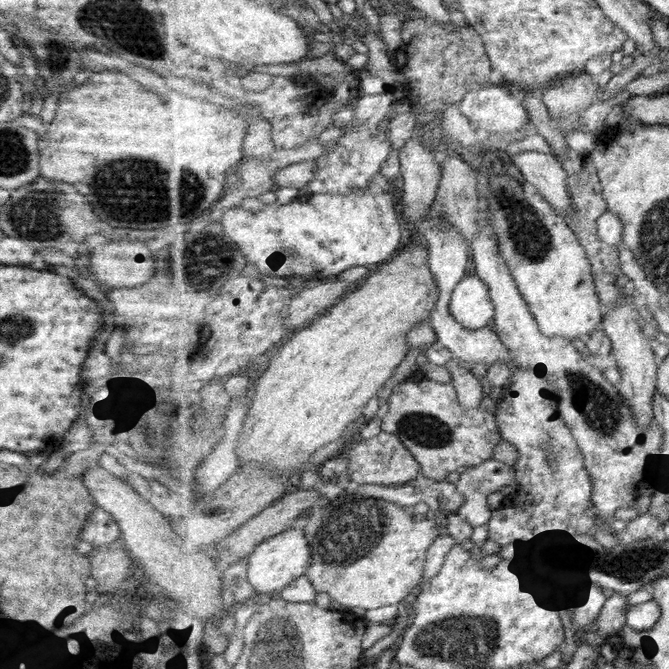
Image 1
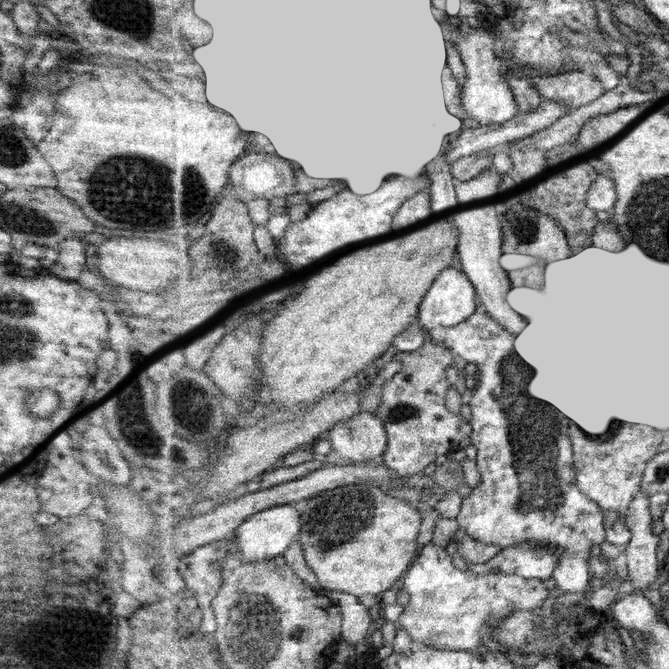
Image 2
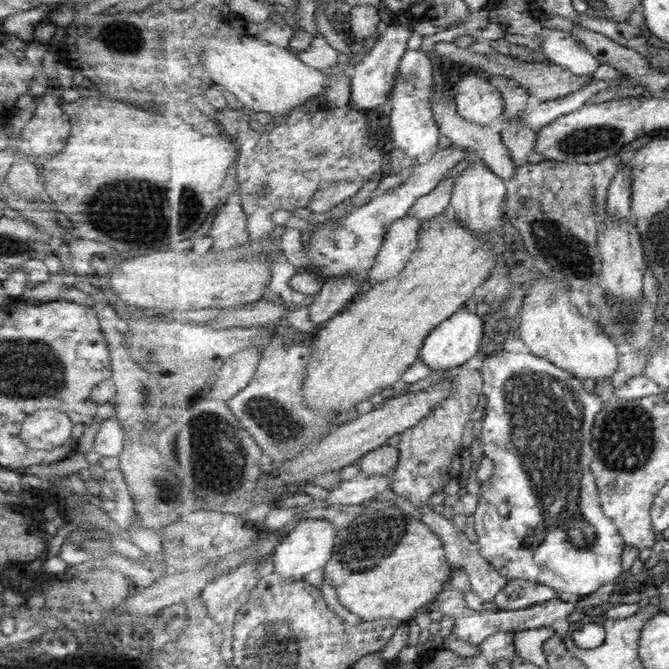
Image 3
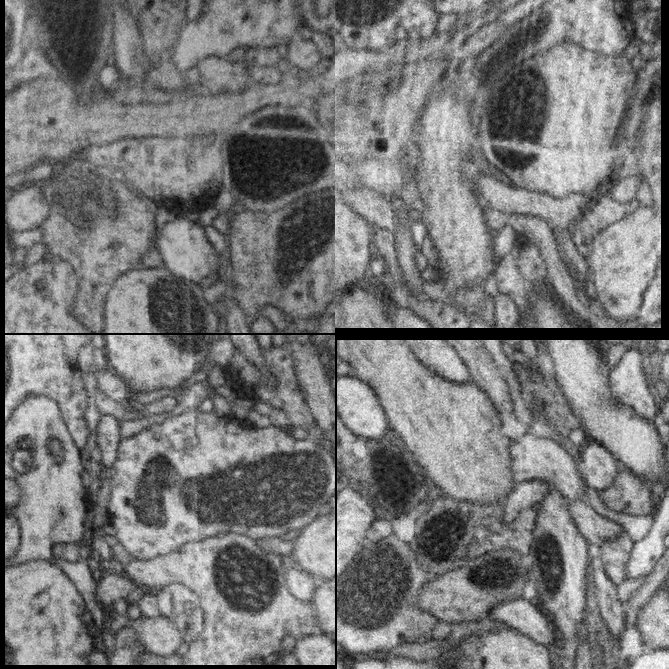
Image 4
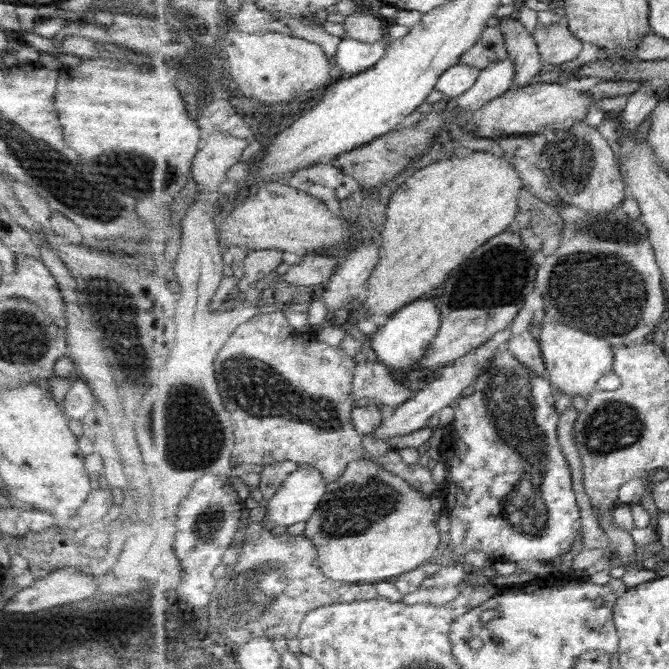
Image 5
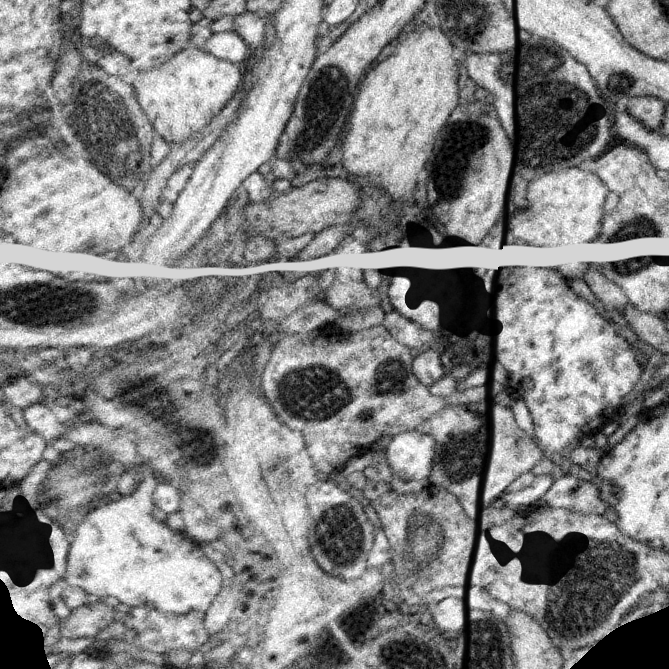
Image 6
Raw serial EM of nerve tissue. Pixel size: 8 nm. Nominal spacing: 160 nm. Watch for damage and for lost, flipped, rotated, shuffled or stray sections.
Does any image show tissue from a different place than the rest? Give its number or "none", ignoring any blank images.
none

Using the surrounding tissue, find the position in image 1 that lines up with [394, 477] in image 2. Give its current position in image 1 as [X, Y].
[411, 489]

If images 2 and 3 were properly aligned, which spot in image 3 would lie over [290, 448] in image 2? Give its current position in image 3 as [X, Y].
[309, 486]

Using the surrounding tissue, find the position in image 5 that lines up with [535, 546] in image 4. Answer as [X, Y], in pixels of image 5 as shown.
[546, 137]

